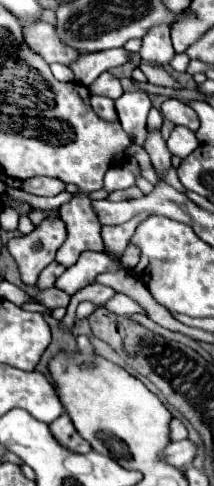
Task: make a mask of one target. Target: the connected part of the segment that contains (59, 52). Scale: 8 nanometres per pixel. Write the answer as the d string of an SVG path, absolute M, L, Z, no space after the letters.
M34 23L32 27L24 27L24 35L28 39L28 45L40 53L48 63L62 63L70 65L74 63L82 53L74 47L66 45L60 37L54 25L50 23Z

